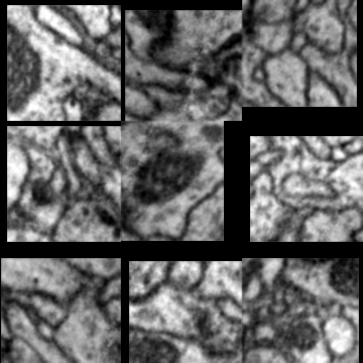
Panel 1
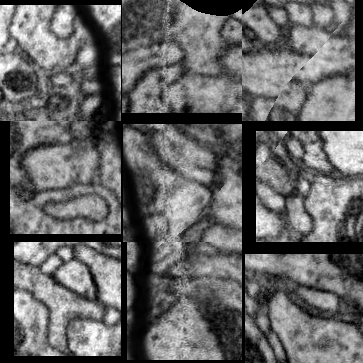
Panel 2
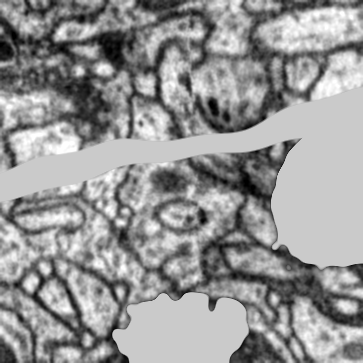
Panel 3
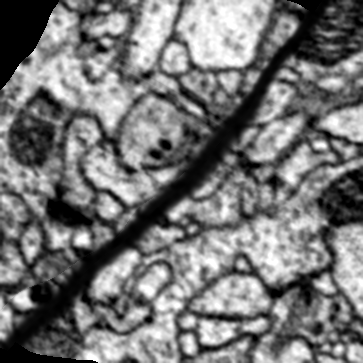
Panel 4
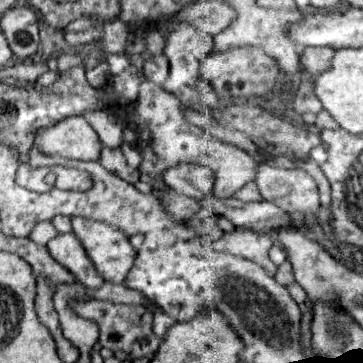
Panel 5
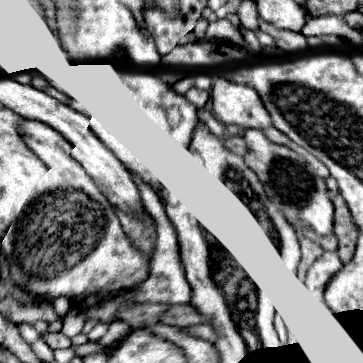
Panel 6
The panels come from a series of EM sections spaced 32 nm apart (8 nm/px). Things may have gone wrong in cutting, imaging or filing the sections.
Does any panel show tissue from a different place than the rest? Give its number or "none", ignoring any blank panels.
6

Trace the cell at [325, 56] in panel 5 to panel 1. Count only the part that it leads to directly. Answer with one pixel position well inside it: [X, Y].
[44, 216]

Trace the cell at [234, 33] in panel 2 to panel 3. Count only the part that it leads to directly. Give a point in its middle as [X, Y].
[262, 4]

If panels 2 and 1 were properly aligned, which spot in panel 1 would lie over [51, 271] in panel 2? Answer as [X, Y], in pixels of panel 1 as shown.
[351, 140]

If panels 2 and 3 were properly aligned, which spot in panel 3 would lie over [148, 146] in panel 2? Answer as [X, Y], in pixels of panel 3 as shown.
[179, 127]

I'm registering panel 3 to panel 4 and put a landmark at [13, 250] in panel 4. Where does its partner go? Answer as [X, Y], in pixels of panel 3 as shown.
[51, 23]

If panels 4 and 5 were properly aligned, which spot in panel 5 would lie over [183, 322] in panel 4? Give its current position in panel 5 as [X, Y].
[56, 221]

